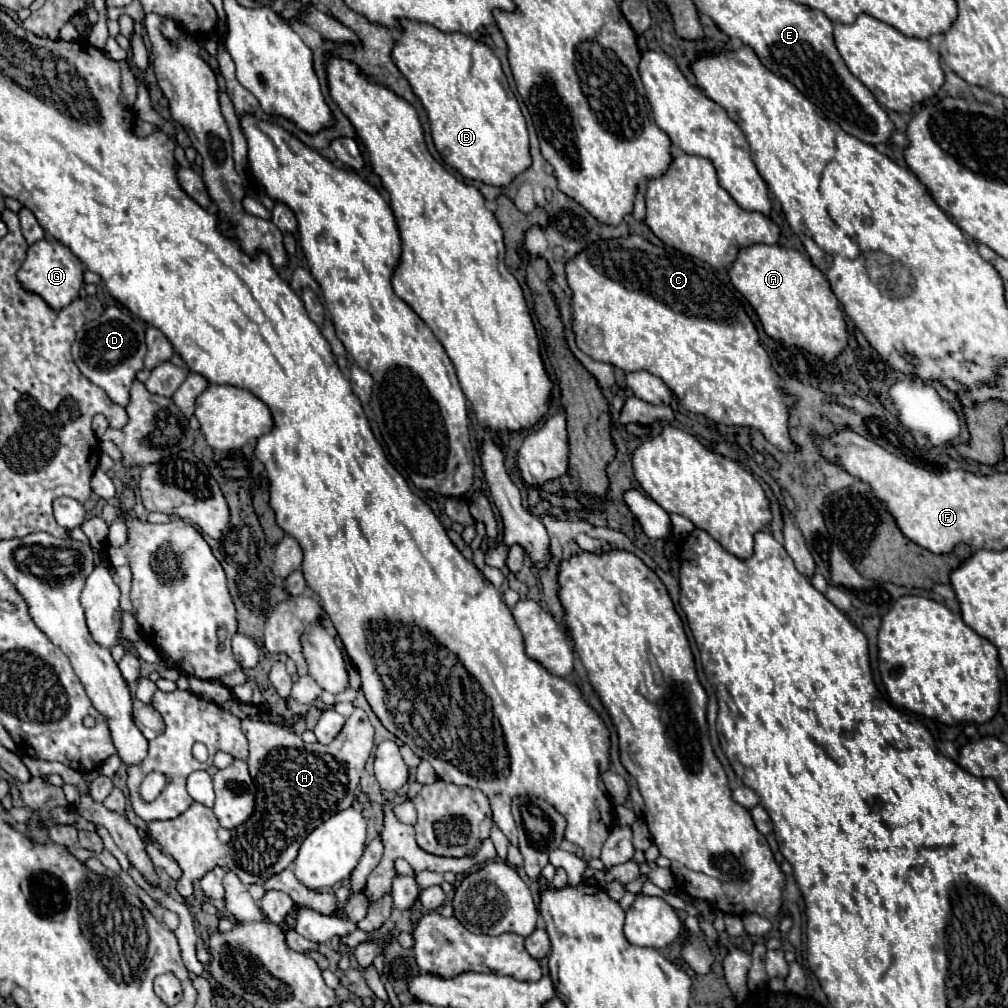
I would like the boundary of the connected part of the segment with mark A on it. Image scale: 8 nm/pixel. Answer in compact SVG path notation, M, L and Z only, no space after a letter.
M749 245L747 249L741 249L737 253L737 259L729 267L729 279L733 287L751 303L765 333L771 339L801 347L825 361L833 361L847 345L847 327L845 327L837 297L829 289L825 275L799 251L787 249L781 245Z

